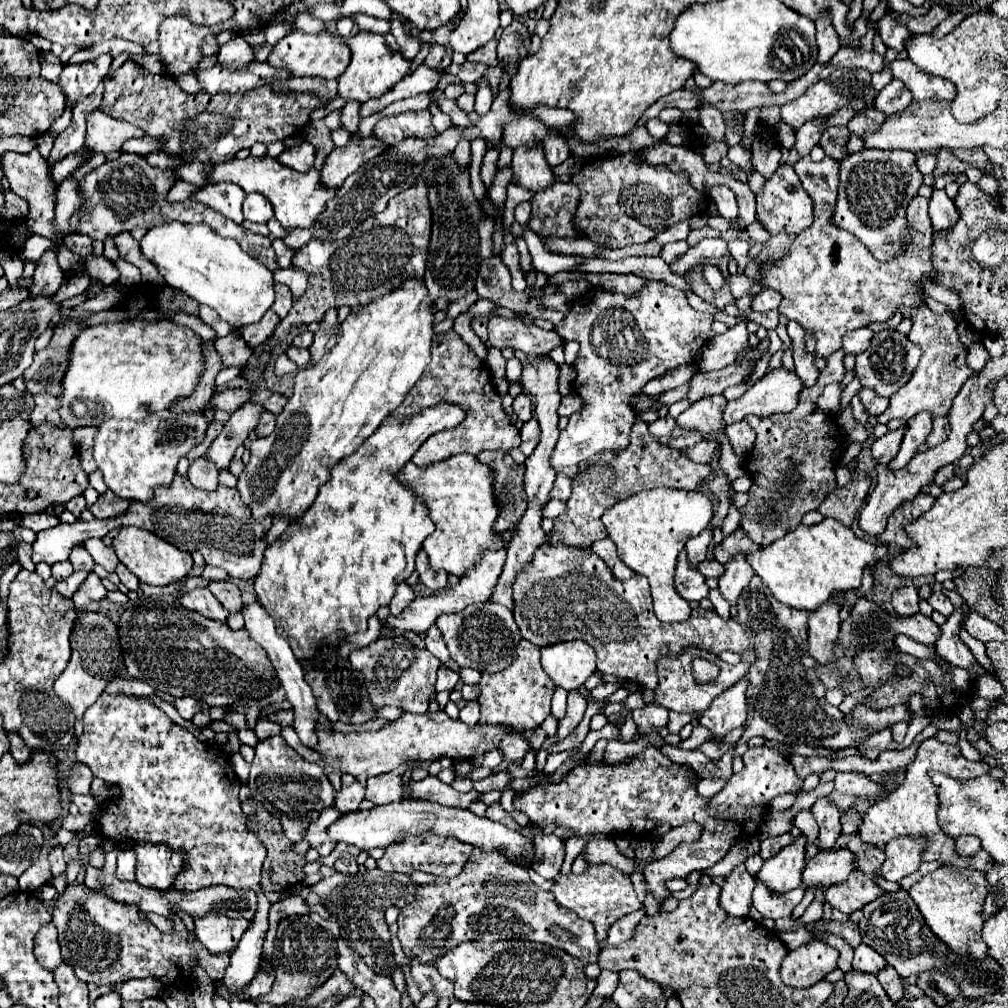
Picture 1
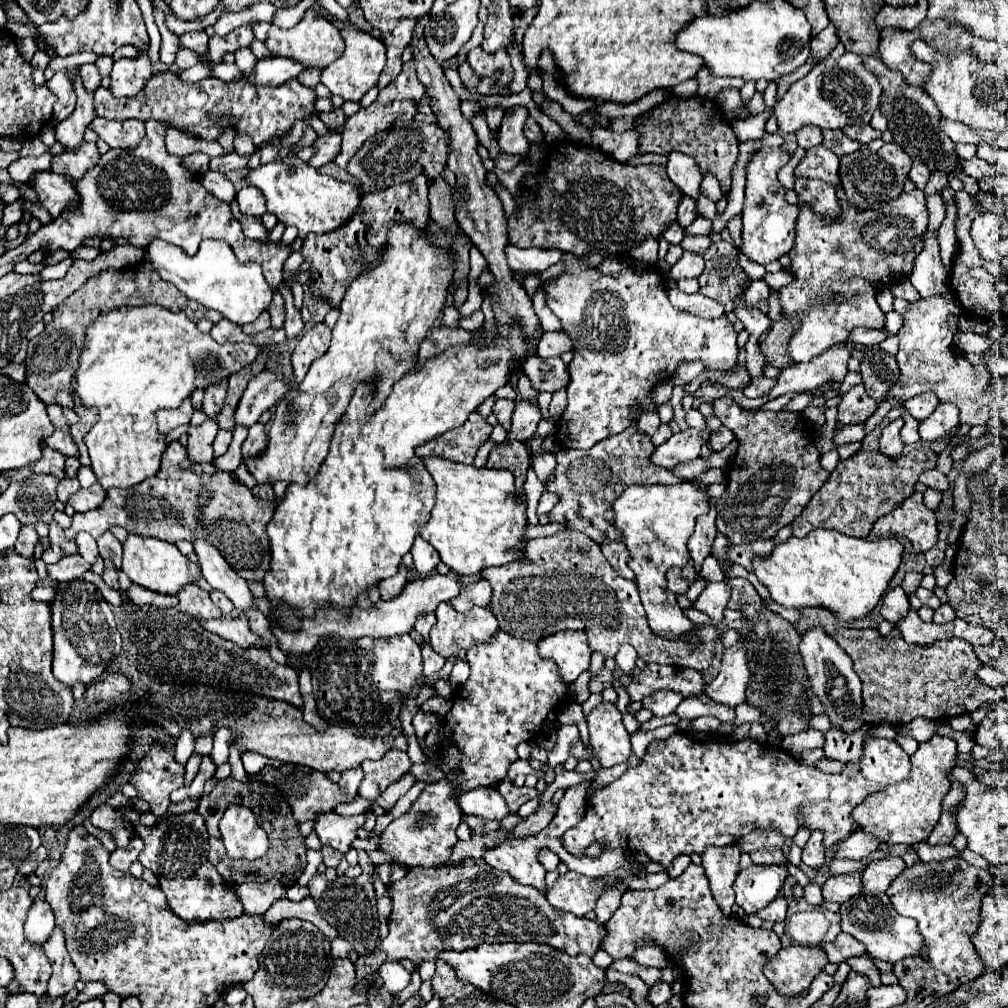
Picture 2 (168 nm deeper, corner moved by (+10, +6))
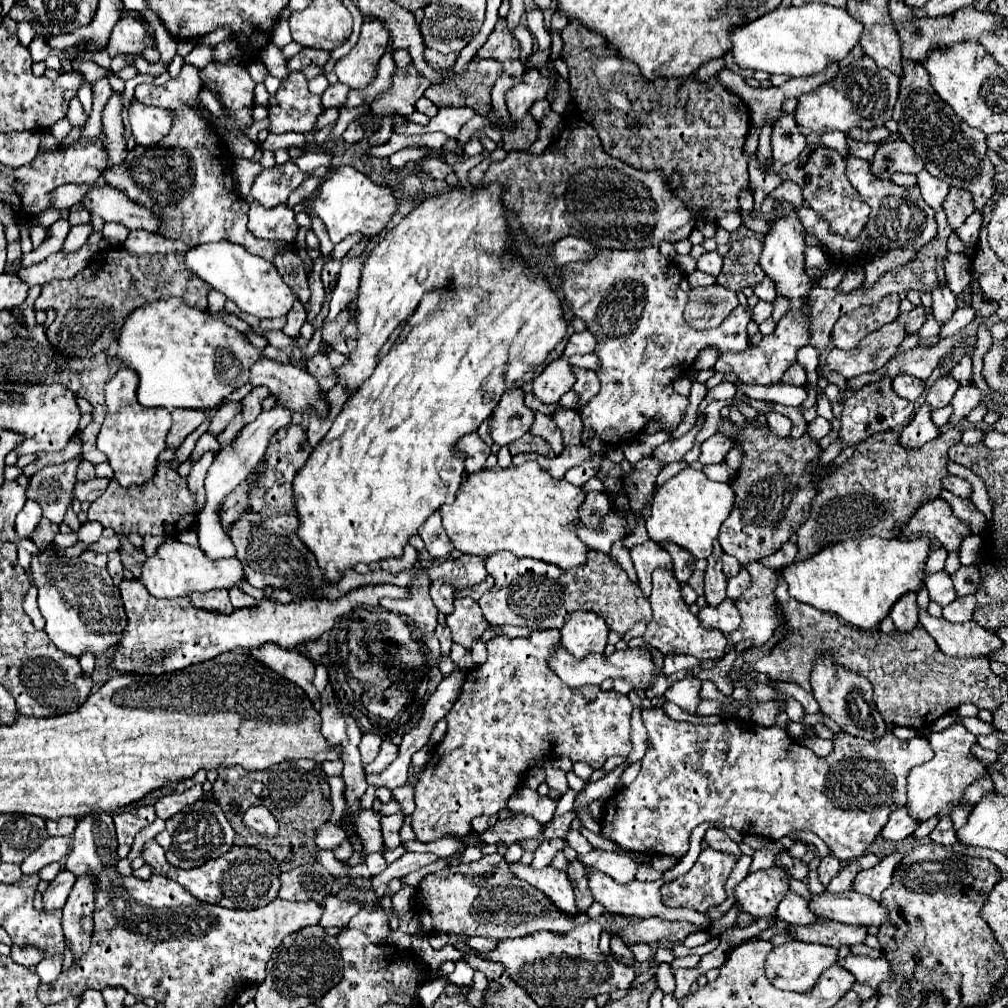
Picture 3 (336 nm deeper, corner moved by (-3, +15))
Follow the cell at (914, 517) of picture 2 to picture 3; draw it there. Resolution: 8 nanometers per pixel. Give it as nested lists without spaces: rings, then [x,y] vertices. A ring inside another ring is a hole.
[[[935,499],[917,509],[911,521],[903,527],[903,539],[931,533],[949,553],[959,553],[961,541],[971,535],[971,527],[957,519],[945,499]]]

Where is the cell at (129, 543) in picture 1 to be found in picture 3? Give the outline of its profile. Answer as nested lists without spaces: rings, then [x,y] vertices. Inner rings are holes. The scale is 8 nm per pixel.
[[[177,539],[167,541],[159,547],[159,551],[147,559],[143,565],[141,583],[147,591],[157,599],[175,599],[175,597],[189,597],[191,593],[207,593],[213,589],[233,589],[245,581],[243,565],[239,559],[219,559],[211,561],[199,547],[183,545]]]

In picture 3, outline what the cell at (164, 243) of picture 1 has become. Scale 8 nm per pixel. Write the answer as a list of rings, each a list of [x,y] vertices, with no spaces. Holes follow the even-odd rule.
[[[229,241],[199,245],[185,253],[185,263],[197,277],[207,281],[213,289],[225,293],[227,299],[233,301],[243,313],[255,315],[259,319],[273,319],[287,315],[293,307],[295,295],[287,285],[283,285],[275,265],[247,253],[241,245]]]

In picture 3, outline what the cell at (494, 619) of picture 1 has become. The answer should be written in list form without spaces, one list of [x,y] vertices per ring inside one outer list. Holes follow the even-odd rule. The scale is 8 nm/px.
[[[457,597],[455,599],[455,611],[451,615],[447,615],[447,625],[451,627],[453,641],[463,645],[465,649],[471,649],[471,645],[489,627],[477,601],[473,601],[471,597]]]

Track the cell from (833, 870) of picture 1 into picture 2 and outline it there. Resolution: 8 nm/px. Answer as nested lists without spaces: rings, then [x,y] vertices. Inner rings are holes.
[[[856,830],[854,834],[850,834],[846,840],[840,842],[838,850],[834,852],[836,860],[862,860],[868,858],[876,848],[878,842],[874,836],[864,834],[862,830]]]

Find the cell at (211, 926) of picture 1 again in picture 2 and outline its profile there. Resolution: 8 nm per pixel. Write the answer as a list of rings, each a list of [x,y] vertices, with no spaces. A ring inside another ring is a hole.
[[[160,878],[160,890],[168,898],[168,906],[172,912],[186,920],[186,922],[206,922],[206,920],[230,920],[234,916],[242,914],[242,904],[238,898],[226,890],[230,884],[208,884],[196,878],[186,878],[186,880],[166,880]]]

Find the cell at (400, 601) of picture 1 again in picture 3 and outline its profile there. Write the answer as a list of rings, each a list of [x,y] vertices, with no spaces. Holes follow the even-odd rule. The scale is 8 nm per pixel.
[[[405,545],[403,549],[403,557],[395,557],[395,559],[383,559],[379,561],[381,567],[385,571],[391,571],[391,573],[399,573],[399,571],[405,571],[405,569],[411,569],[417,561],[417,551],[411,547],[411,545]]]

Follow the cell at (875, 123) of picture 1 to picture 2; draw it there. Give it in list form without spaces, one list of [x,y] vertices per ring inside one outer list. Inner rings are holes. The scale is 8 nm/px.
[[[866,124],[866,126],[846,126],[844,134],[846,134],[848,138],[852,138],[852,140],[858,140],[860,144],[868,144],[868,142],[874,140],[874,138],[880,138],[882,132],[874,130],[870,124]]]

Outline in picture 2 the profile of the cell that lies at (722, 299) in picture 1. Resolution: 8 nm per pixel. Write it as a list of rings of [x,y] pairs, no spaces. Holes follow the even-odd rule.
[[[714,242],[706,252],[704,252],[704,272],[698,276],[700,284],[700,294],[726,304],[734,300],[734,296],[740,292],[738,286],[746,280],[746,274],[742,272],[740,264],[736,258],[739,249],[734,244],[728,242]]]

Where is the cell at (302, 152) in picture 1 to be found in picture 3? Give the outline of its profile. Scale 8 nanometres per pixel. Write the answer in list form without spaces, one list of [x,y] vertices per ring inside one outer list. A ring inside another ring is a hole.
[[[353,121],[353,123],[349,123],[349,127],[345,129],[343,139],[345,139],[349,145],[353,145],[353,143],[359,143],[359,141],[363,139],[363,135],[365,135],[365,131],[363,131],[361,123],[359,123],[359,121]]]

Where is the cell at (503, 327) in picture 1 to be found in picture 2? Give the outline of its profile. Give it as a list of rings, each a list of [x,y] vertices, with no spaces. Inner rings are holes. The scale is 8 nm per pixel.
[[[544,332],[540,340],[540,358],[550,358],[550,356],[560,356],[562,352],[572,350],[572,342],[566,336],[566,332]]]

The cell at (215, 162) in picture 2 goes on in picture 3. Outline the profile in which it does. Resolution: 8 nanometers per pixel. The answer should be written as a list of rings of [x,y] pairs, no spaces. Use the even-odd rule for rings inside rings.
[[[337,107],[325,109],[323,117],[319,117],[319,121],[317,121],[317,125],[315,125],[315,131],[323,129],[323,127],[327,127],[327,125],[331,125],[331,123],[335,123],[335,119],[337,119],[337,117],[339,117],[339,109],[337,109]]]

